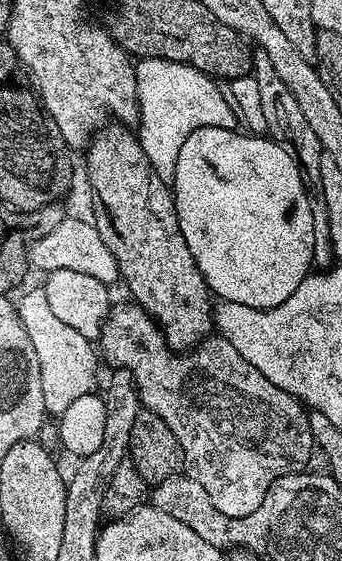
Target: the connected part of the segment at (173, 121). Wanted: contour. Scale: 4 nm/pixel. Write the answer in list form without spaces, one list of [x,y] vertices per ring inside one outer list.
[[[138,59],[134,72],[138,98],[138,140],[160,181],[173,184],[176,157],[180,157],[184,141],[188,141],[196,129],[219,127],[232,131],[239,126],[240,120],[237,115],[233,119],[206,119],[206,98],[212,94],[212,79],[202,71],[167,59]]]

